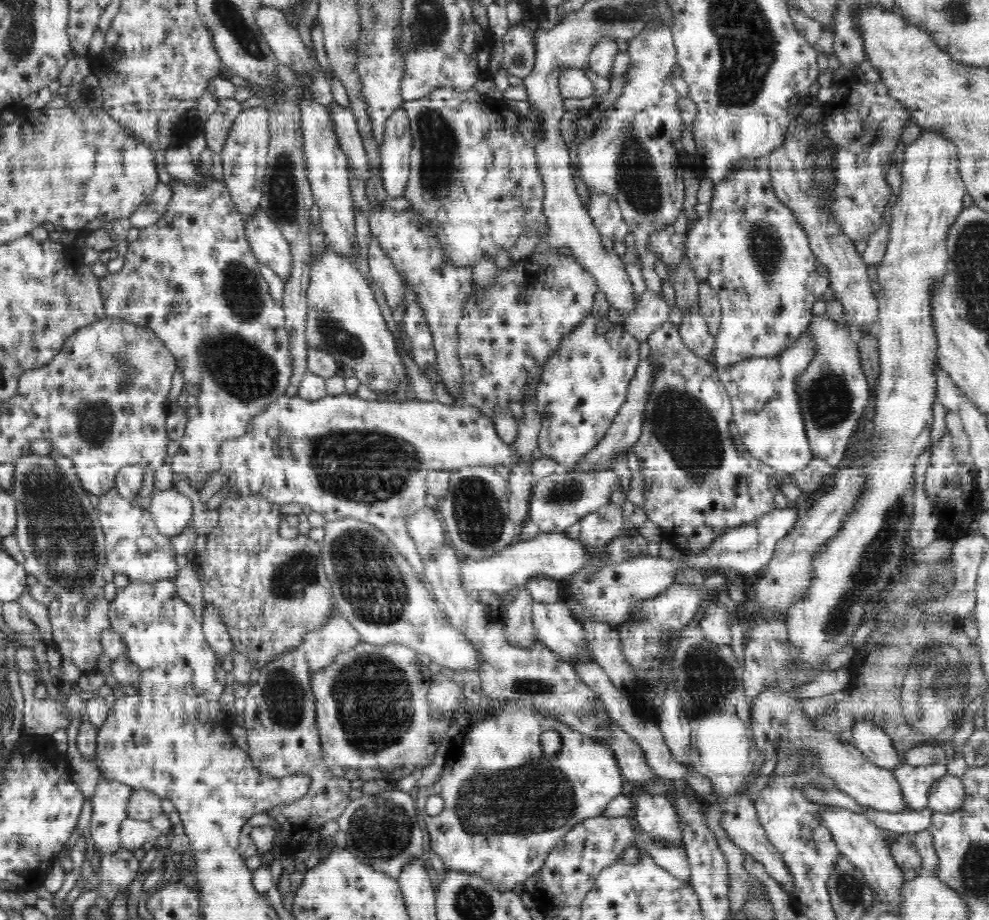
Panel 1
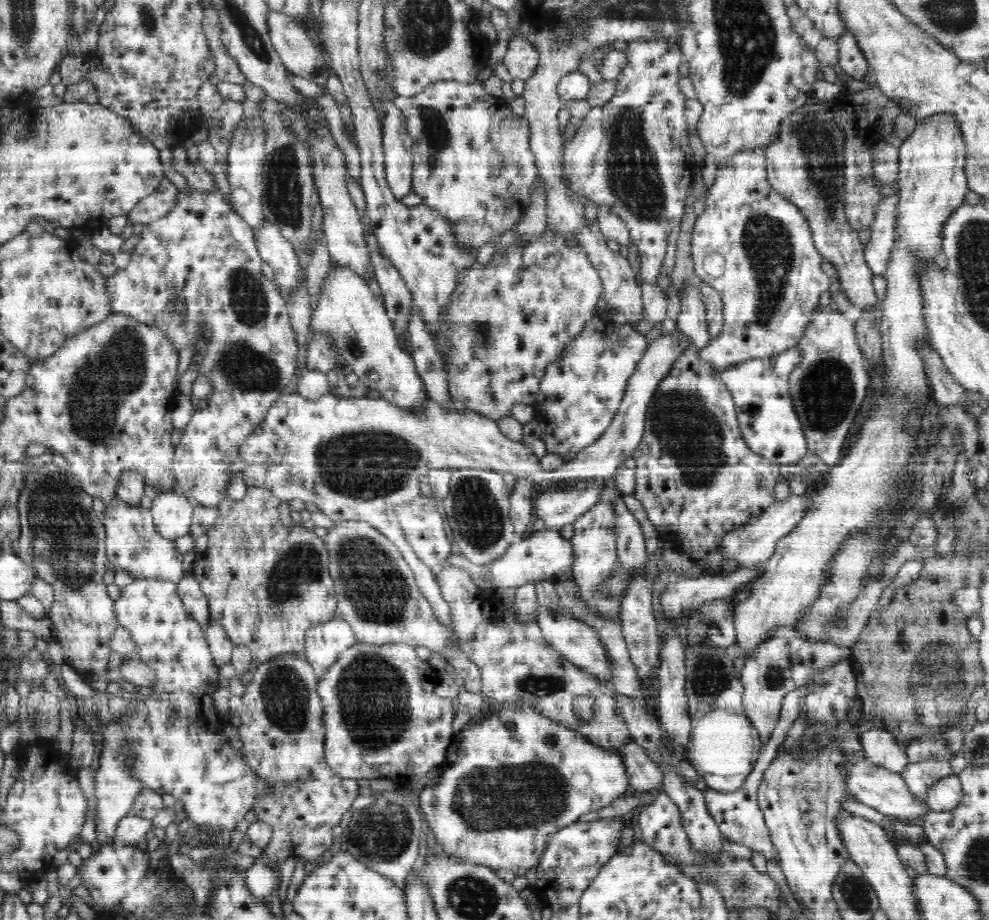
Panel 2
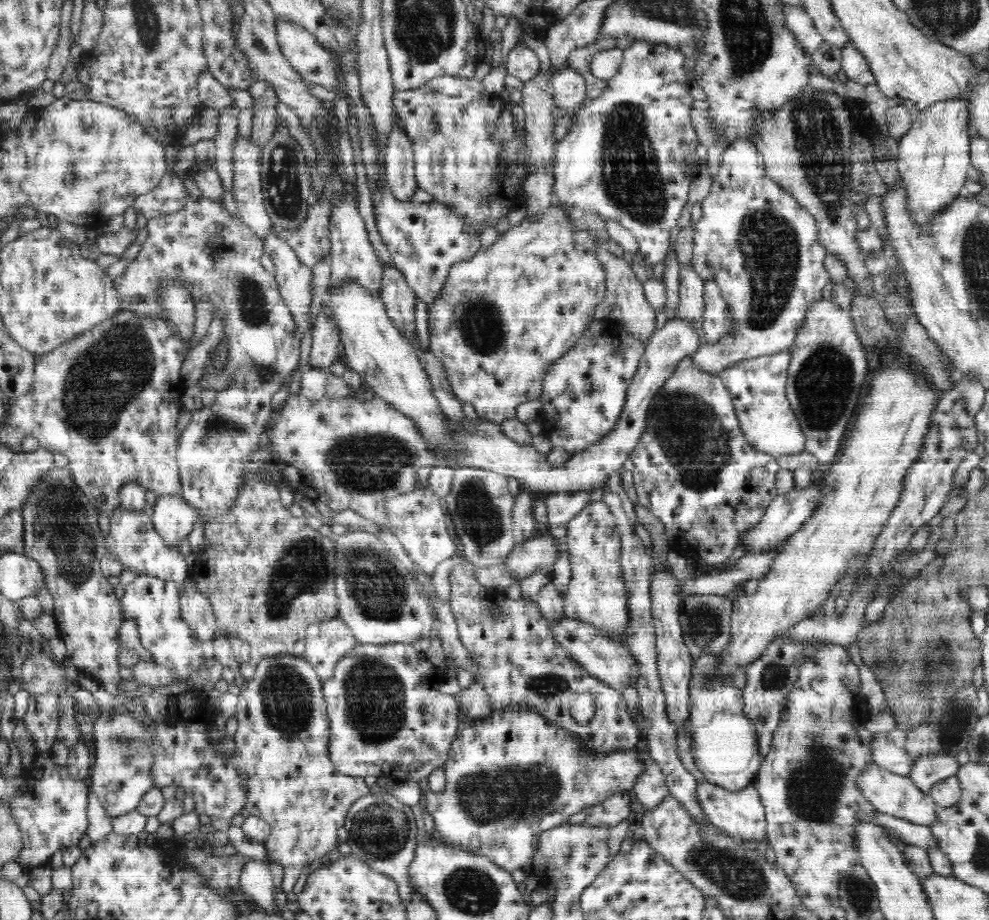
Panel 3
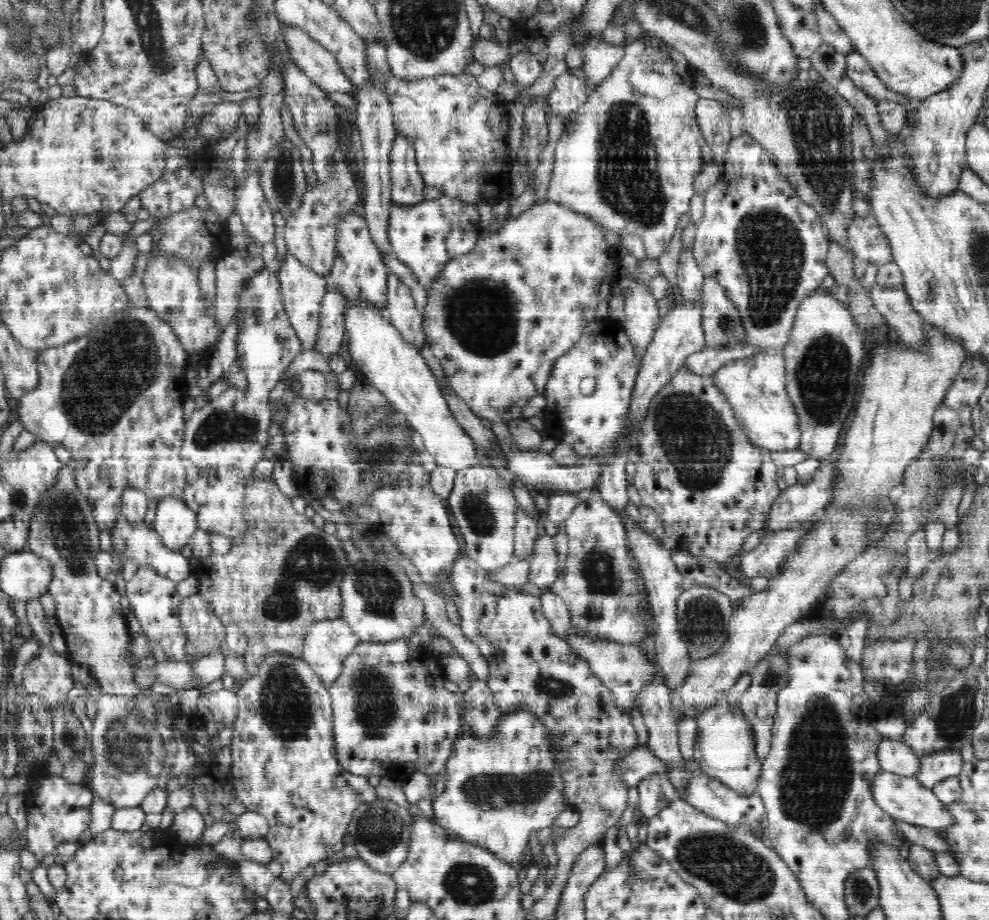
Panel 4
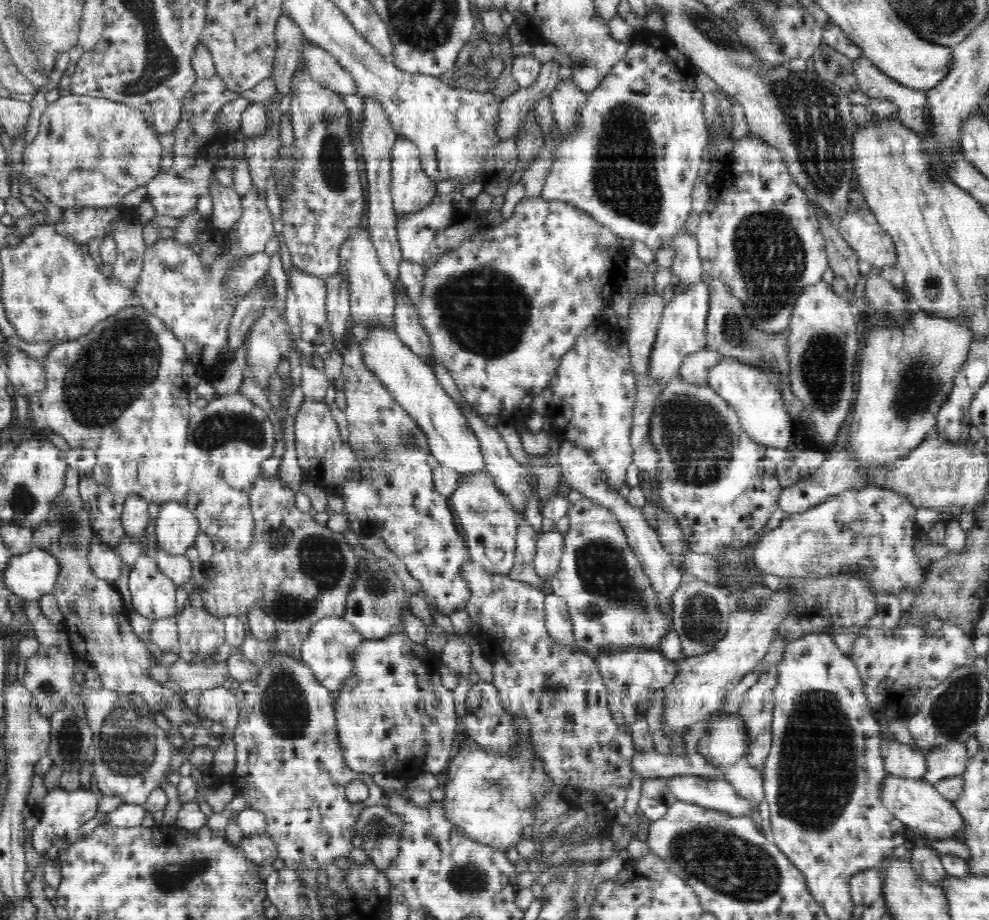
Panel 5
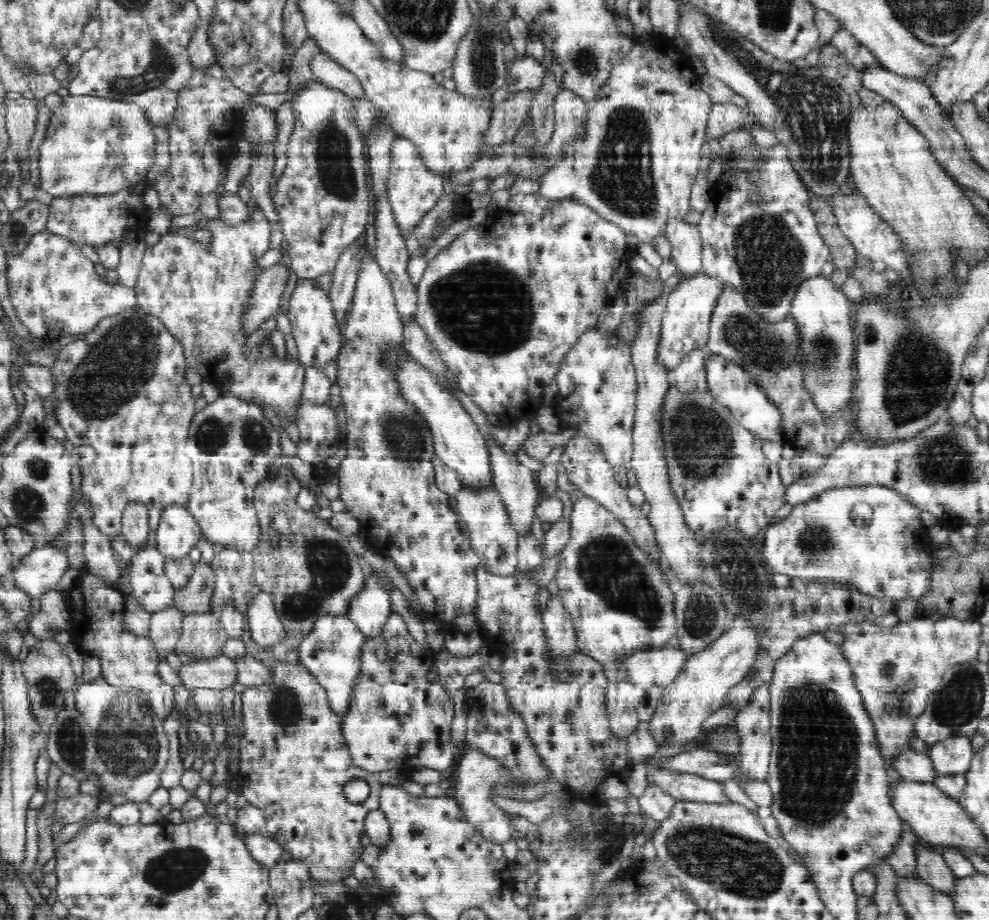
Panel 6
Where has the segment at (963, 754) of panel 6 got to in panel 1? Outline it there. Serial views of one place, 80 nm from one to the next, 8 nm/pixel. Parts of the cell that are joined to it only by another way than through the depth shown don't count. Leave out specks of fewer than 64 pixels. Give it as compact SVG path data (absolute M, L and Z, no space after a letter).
M902 762L891 771L900 783L902 802L908 811L925 809L928 806L930 789L936 781L948 774L944 764L912 766Z

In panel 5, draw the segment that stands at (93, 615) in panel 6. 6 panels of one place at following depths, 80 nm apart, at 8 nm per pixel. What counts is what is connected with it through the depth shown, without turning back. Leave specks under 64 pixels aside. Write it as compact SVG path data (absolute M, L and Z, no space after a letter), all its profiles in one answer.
M75 468L65 470L64 490L60 490L56 502L52 502L47 519L33 530L33 542L56 557L60 572L51 592L62 611L62 630L68 636L67 650L79 660L94 666L102 682L102 688L118 694L135 694L142 697L148 709L160 712L167 698L175 692L152 680L148 670L152 666L146 645L136 637L130 626L122 597L114 582L98 578L88 561L88 548L96 533L90 513L80 495L81 478Z

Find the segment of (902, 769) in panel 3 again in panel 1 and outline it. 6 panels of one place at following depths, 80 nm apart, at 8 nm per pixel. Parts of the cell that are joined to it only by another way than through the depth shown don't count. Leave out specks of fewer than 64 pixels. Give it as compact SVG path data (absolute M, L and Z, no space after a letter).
M856 721L850 732L854 737L854 746L870 764L892 770L904 762L903 755L894 748L892 739L872 721Z

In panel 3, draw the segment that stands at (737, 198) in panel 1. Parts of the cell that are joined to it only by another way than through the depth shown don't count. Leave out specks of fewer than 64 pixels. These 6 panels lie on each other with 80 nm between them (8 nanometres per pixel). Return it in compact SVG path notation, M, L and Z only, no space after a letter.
M752 139L734 140L728 145L722 154L718 174L701 205L702 218L693 226L691 266L704 281L717 283L735 323L732 323L731 335L715 343L704 342L692 356L703 372L720 374L738 362L788 351L796 340L798 328L804 324L808 308L822 298L824 286L832 280L823 263L827 250L817 241L814 217L767 175L762 154Z

